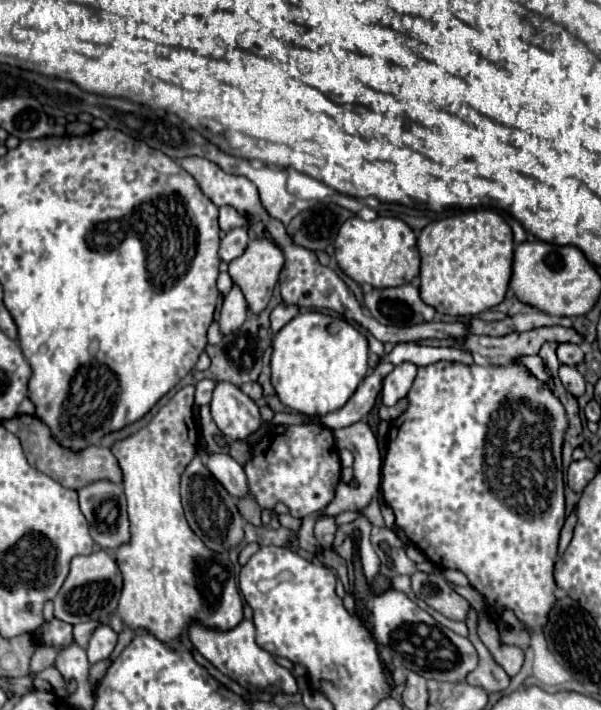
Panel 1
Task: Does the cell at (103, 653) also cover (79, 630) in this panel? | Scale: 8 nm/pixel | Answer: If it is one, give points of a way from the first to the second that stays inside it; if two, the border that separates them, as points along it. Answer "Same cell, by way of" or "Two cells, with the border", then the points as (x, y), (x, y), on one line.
Two cells, with the border (86, 649), (89, 645), (89, 640), (90, 637), (93, 635), (93, 632), (99, 626), (102, 626), (103, 622)

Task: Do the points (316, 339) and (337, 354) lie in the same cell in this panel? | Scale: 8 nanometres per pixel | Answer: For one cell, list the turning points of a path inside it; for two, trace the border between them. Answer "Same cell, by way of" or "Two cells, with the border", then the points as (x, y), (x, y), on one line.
Same cell, by way of (329, 342)

